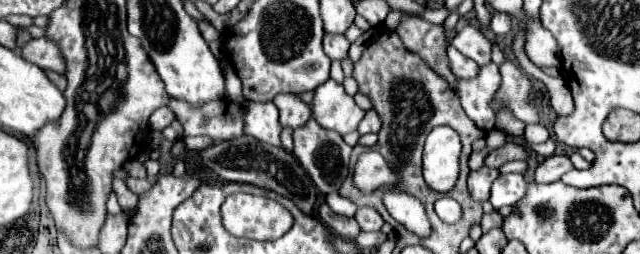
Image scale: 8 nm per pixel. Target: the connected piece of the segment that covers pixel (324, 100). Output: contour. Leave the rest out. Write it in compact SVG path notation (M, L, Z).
M335 80L323 82L315 88L315 96L311 102L311 118L317 120L327 130L337 130L341 136L357 130L357 124L365 112L355 104L355 100L343 90Z

